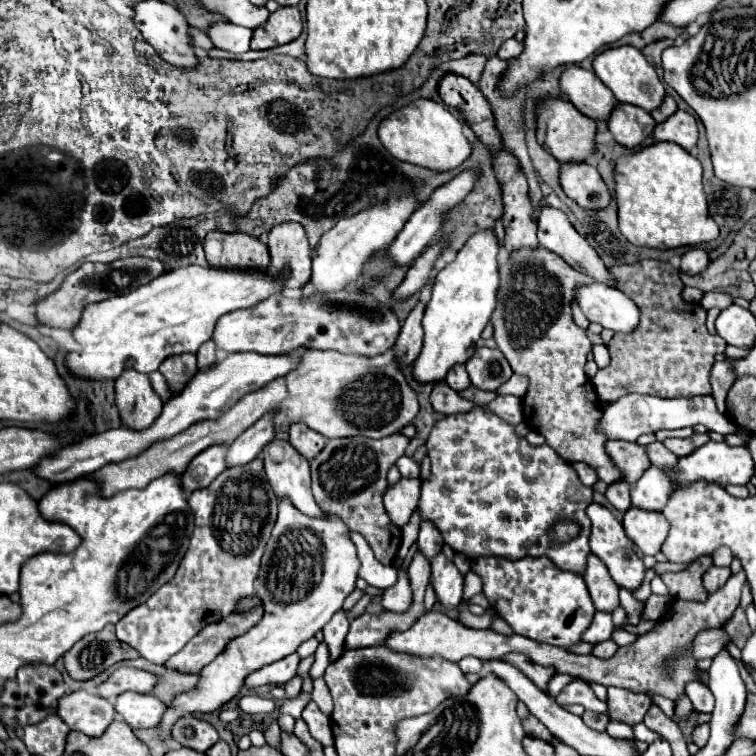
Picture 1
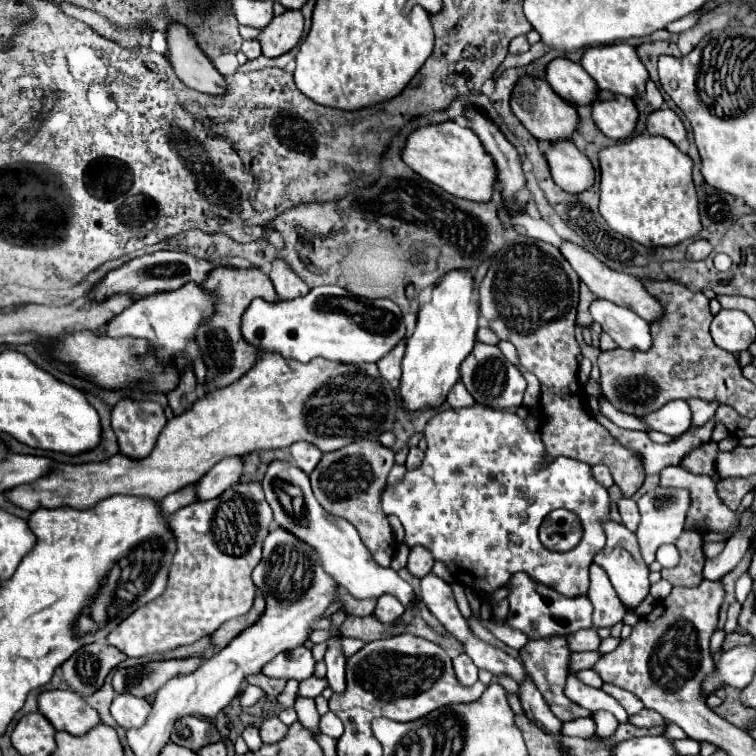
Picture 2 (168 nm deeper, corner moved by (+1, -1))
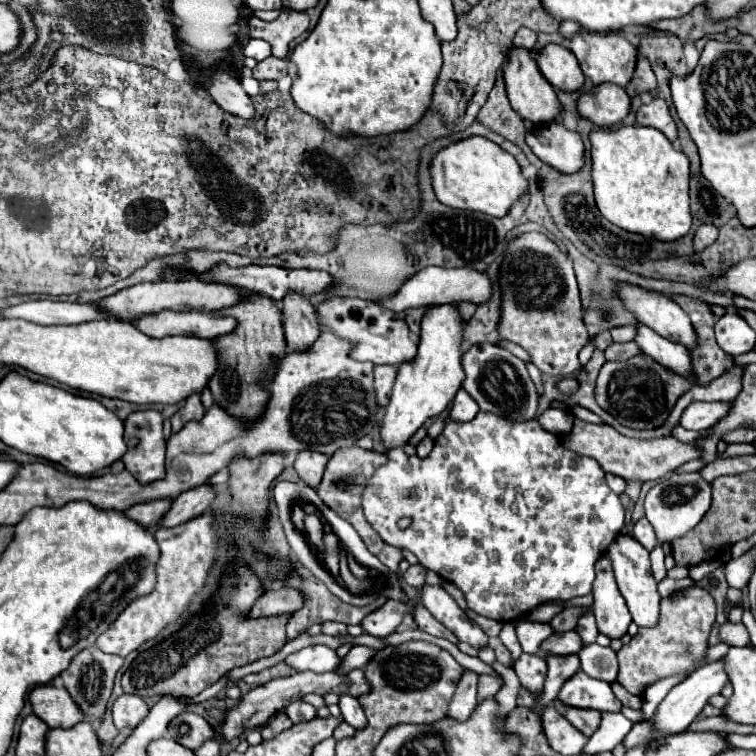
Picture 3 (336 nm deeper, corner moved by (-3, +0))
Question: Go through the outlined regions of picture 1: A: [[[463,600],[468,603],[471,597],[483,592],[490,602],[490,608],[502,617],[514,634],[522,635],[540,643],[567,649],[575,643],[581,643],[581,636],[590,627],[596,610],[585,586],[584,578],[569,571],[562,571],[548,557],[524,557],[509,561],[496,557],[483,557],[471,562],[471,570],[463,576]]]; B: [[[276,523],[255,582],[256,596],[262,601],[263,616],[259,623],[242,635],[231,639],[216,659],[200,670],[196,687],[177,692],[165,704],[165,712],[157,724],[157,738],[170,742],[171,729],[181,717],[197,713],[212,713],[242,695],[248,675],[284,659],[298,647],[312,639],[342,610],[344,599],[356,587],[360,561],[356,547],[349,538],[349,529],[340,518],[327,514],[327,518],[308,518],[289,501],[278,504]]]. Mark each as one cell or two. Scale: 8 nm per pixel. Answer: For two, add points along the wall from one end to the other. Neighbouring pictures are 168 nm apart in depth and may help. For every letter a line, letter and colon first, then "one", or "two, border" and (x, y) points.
A: two, border (470, 570), (481, 579), (483, 591)
B: one

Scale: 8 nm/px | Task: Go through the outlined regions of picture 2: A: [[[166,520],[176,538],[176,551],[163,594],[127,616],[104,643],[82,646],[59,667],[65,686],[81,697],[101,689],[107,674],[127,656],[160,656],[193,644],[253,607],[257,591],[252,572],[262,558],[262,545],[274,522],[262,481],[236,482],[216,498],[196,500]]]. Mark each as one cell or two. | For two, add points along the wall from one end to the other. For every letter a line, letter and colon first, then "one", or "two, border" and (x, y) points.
A: two, border (104, 642), (117, 647), (127, 655)

